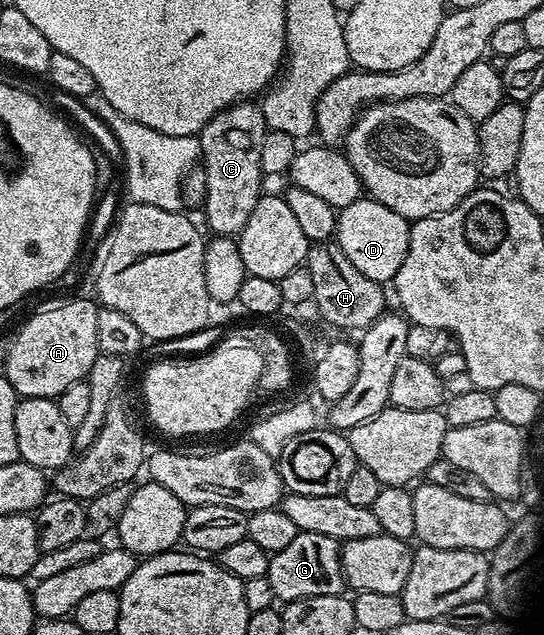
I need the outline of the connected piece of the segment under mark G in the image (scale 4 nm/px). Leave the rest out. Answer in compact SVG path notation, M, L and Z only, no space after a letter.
M297 531L296 536L290 538L280 550L269 555L266 579L273 597L277 601L287 602L318 594L341 595L345 582L334 555L337 548L337 541L322 534Z

